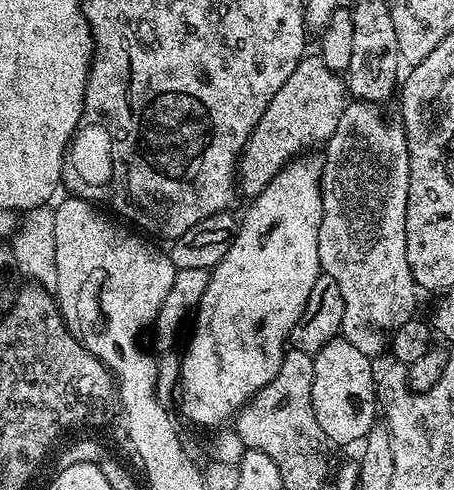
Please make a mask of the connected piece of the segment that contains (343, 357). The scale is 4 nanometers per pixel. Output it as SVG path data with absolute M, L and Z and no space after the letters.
M336 338L325 342L325 346L321 346L321 350L314 353L315 361L313 362L313 410L317 414L317 423L321 425L321 430L325 430L328 441L332 445L335 444L355 444L358 445L360 442L367 439L369 430L377 422L377 372L371 369L373 364L372 357L361 354L361 350L357 350L357 346L353 346L353 342L344 340L342 338Z

